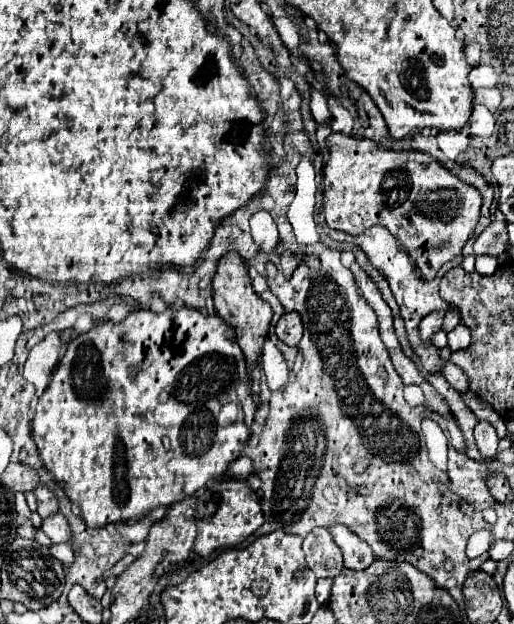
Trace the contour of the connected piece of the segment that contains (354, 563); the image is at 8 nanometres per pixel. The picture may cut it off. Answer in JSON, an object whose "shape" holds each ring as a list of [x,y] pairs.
{"shape":[[[329,525],[327,529],[331,531],[335,543],[343,551],[345,567],[359,571],[359,569],[367,569],[373,563],[375,555],[371,547],[363,539],[359,539],[353,531],[349,531],[345,525]]]}

